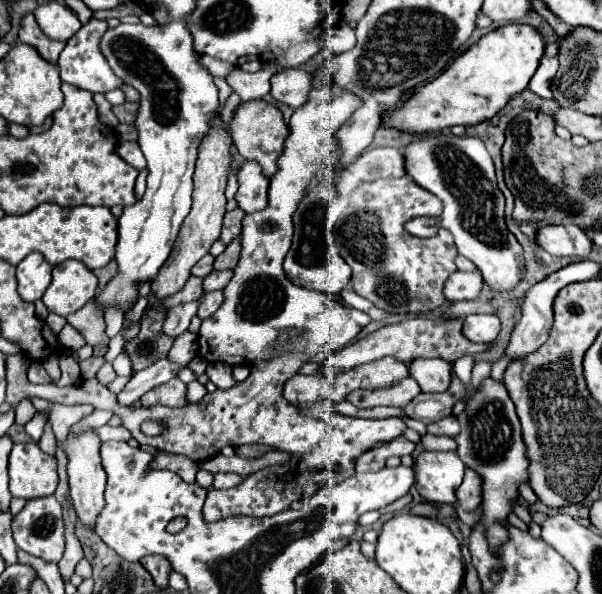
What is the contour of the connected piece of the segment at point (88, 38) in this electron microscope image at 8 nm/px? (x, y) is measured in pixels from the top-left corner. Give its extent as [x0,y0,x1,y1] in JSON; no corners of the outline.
[58,17,124,93]

